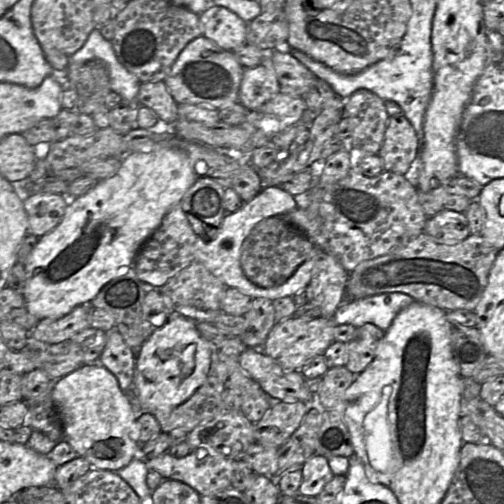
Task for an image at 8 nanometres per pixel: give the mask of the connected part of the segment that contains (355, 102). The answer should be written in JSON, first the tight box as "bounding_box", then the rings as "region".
{"bounding_box":[343,89,389,154],"region":[[[367,89],[356,90],[344,101],[343,117],[351,121],[347,149],[356,154],[378,154],[389,114],[384,100]]]}

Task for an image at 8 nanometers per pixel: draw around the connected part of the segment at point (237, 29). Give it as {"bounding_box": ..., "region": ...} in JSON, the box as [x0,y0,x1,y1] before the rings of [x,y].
{"bounding_box":[199,2,248,52],"region":[[[210,2],[199,19],[203,35],[226,51],[233,52],[248,43],[248,23],[226,7]]]}

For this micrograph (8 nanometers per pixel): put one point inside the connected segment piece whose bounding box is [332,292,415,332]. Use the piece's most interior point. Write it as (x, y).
(380, 310)

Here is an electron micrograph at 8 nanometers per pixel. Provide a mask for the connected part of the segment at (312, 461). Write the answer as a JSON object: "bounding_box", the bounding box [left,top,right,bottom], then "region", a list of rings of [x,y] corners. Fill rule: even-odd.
{"bounding_box":[299,455,334,497],"region":[[[313,455],[302,465],[302,483],[299,493],[317,497],[334,474],[325,456]]]}

